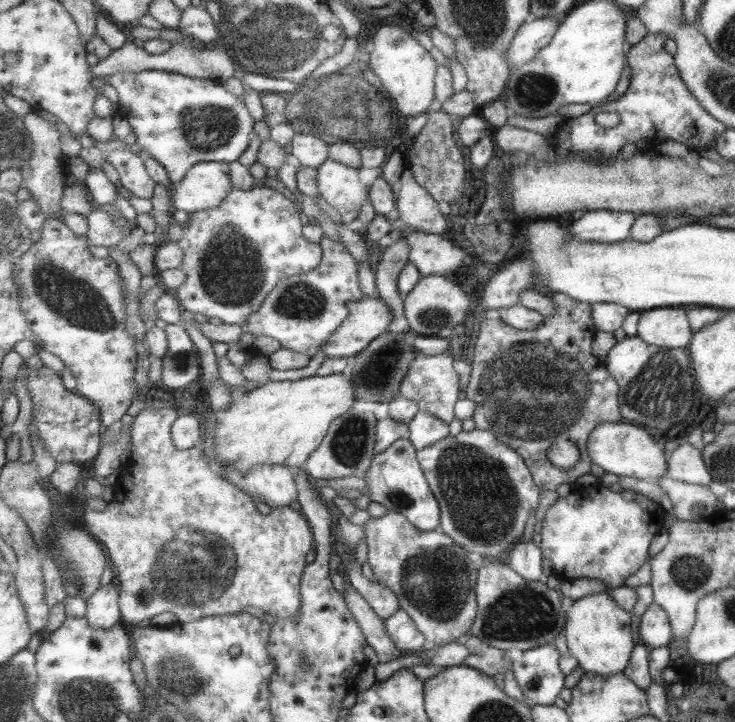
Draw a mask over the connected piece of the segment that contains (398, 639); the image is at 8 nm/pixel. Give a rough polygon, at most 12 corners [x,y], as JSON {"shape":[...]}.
{"shape":[[404,609],[384,619],[404,654],[423,648],[424,635]]}

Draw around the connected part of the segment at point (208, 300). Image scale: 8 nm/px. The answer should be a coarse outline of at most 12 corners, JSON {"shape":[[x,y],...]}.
{"shape":[[256,184],[192,213],[178,242],[191,313],[246,326],[323,244]]}

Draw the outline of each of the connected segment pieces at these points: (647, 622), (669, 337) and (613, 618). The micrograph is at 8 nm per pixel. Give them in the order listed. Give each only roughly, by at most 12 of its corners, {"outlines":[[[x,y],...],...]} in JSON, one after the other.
{"outlines":[[[652,603],[641,616],[639,633],[650,648],[673,637],[668,613]],[[684,308],[641,312],[638,337],[687,348],[693,338]],[[607,592],[567,611],[568,655],[595,675],[624,672],[632,613]]]}

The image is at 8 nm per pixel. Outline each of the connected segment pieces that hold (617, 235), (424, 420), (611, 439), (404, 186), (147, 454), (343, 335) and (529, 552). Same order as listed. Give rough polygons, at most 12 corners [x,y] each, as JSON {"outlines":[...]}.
{"outlines":[[[586,211],[568,227],[579,242],[631,238],[632,211]],[[419,410],[408,423],[416,451],[449,435],[449,423]],[[602,422],[588,436],[608,476],[667,475],[665,448],[634,422]],[[405,168],[396,193],[399,220],[444,234],[450,219]],[[135,417],[88,528],[124,623],[304,607],[309,519]],[[380,296],[349,305],[320,350],[353,359],[392,323]],[[520,538],[505,561],[525,580],[542,576],[543,549]]]}

